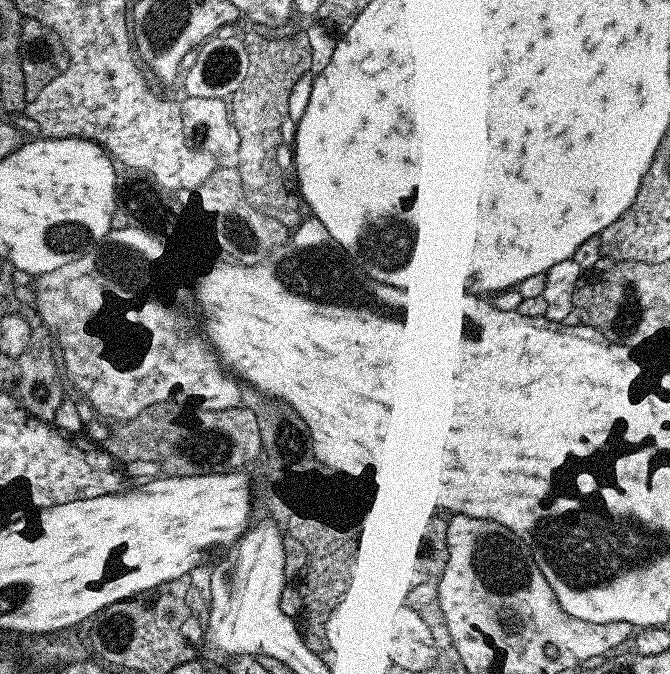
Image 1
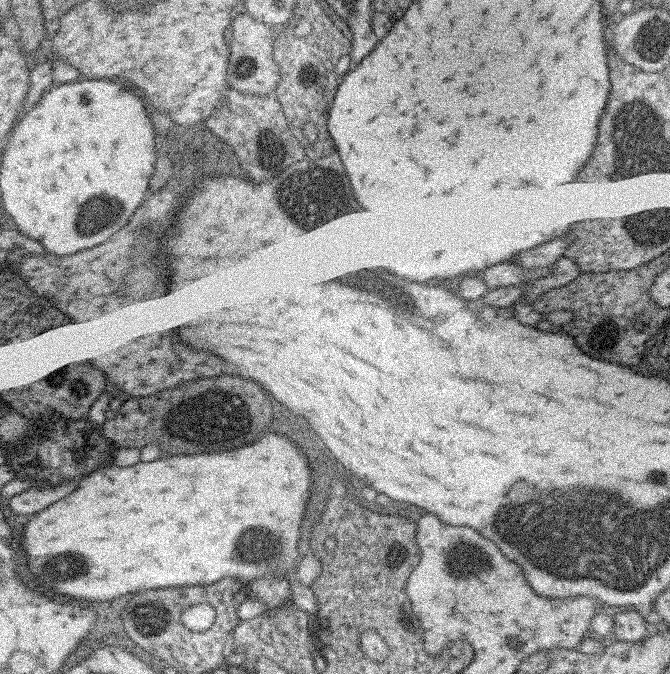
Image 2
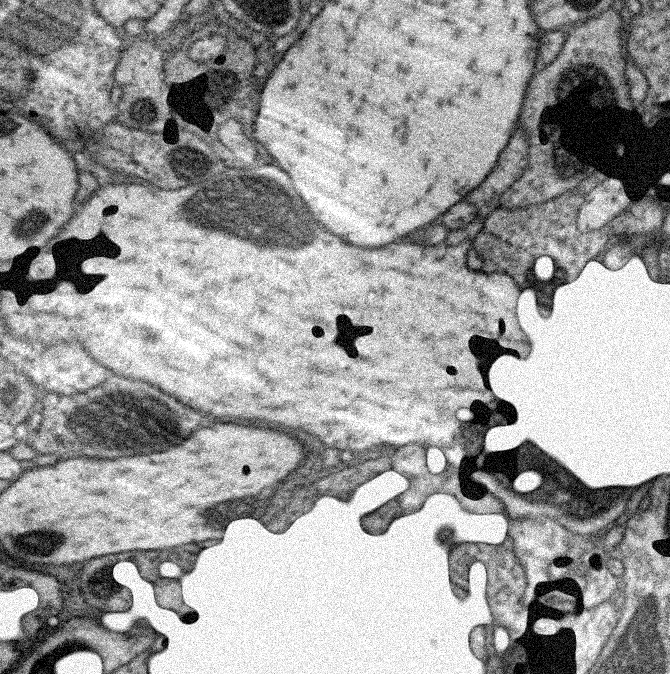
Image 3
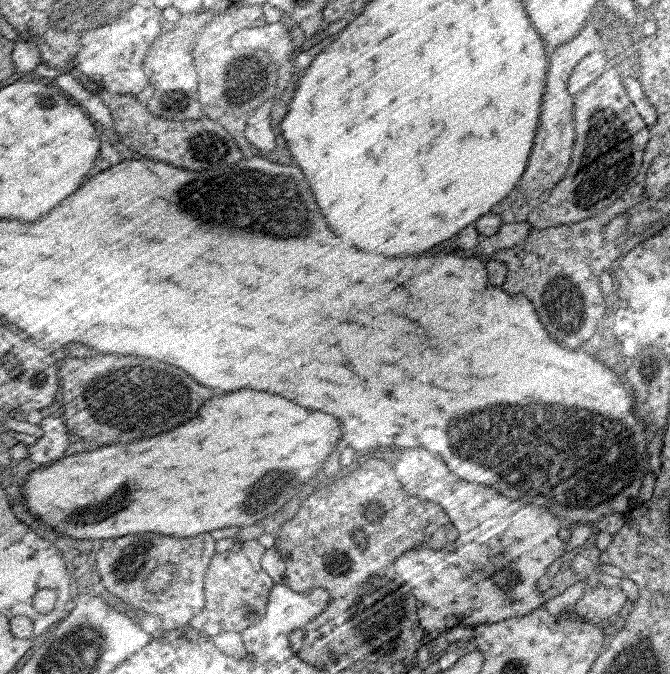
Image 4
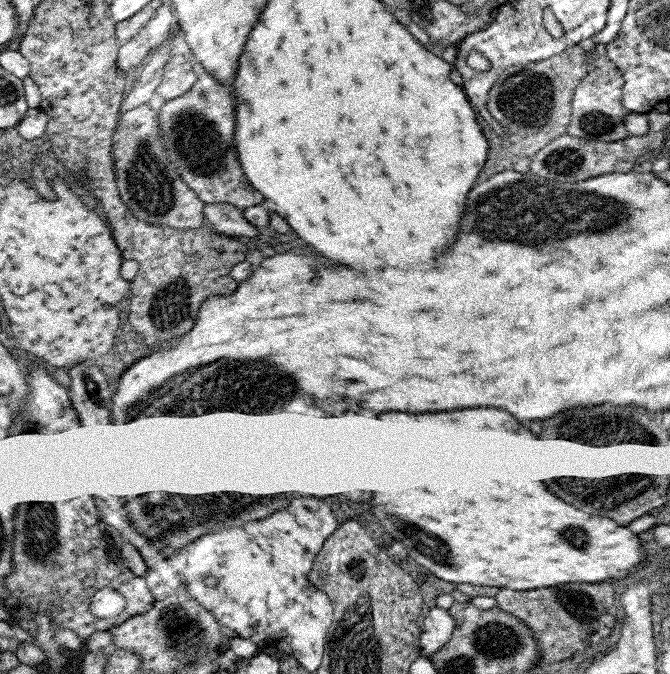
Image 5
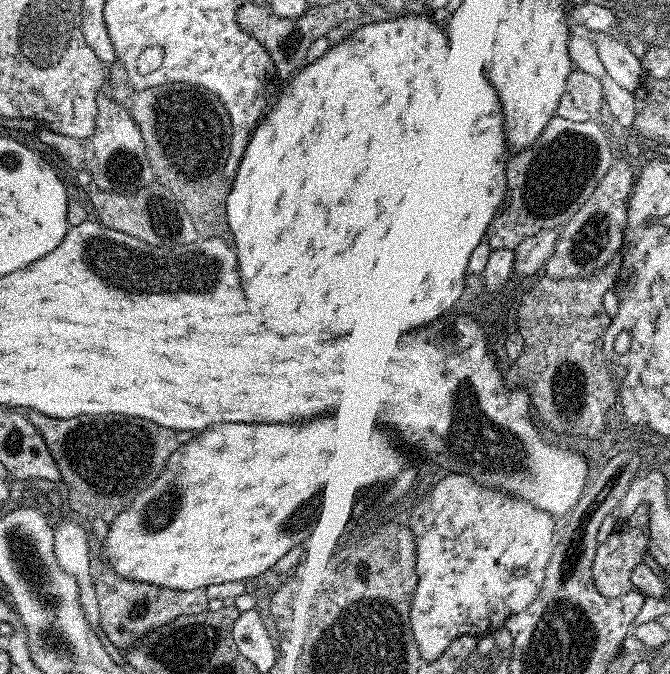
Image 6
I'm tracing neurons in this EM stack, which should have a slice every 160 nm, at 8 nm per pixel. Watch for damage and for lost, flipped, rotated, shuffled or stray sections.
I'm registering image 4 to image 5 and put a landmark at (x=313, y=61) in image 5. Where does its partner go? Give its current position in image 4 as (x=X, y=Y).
(x=455, y=62)

